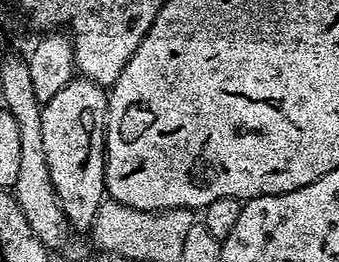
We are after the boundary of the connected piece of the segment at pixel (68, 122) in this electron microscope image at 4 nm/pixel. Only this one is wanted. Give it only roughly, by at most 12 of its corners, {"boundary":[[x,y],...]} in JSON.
{"boundary":[[76,76],[42,103],[53,192],[72,231],[105,201],[108,91]]}

